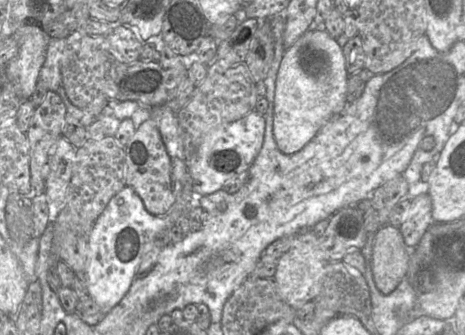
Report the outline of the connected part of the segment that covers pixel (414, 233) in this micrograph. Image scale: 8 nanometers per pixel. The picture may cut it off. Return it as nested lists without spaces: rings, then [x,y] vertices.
[[[427,192],[415,196],[403,214],[403,222],[399,230],[405,244],[415,248],[425,232],[435,224],[432,218],[432,202]]]

